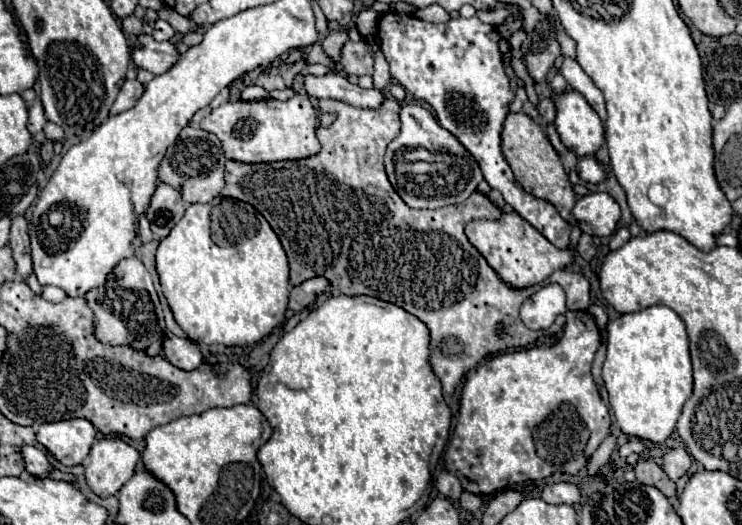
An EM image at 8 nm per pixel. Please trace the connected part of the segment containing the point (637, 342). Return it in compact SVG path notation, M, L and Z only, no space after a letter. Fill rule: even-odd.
M654 305L608 321L608 351L602 379L620 431L644 441L664 443L692 395L692 363L682 319L670 307Z

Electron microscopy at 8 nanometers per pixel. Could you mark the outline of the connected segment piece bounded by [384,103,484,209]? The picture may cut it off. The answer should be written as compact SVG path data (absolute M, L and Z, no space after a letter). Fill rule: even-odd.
M400 103L400 135L388 145L386 149L386 173L392 183L392 187L398 191L398 195L414 209L438 209L444 205L458 205L464 203L478 187L478 183L484 179L482 171L476 163L476 159L466 151L466 147L444 127L438 125L434 115L422 107L420 103ZM424 147L436 157L444 157L444 161L450 165L448 175L402 175L396 171L396 157L406 149L418 149Z

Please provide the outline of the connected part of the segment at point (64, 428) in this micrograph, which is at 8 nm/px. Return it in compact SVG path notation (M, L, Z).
M88 419L42 423L36 433L36 441L42 443L62 465L82 463L94 439L96 429Z

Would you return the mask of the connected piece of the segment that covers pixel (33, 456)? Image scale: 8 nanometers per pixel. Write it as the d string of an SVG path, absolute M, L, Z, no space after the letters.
M24 447L22 449L22 457L26 463L26 471L38 479L46 479L52 473L52 465L46 457L46 453L38 447Z

